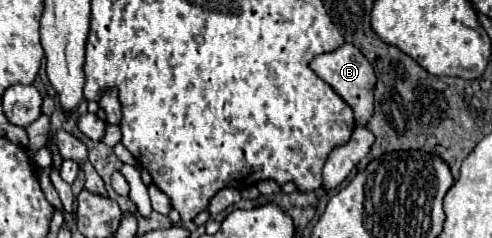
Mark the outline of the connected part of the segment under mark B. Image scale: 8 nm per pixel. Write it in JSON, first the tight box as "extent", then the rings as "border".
{"extent":[310,43,376,125],"border":[[[352,43],[342,45],[338,51],[332,53],[324,53],[318,55],[312,63],[310,63],[312,71],[322,77],[326,83],[330,83],[330,87],[334,87],[334,91],[352,107],[356,123],[358,125],[366,125],[372,119],[372,111],[374,111],[374,87],[376,87],[376,73],[370,65],[370,61],[362,55],[362,51],[358,47],[354,47]]]}

